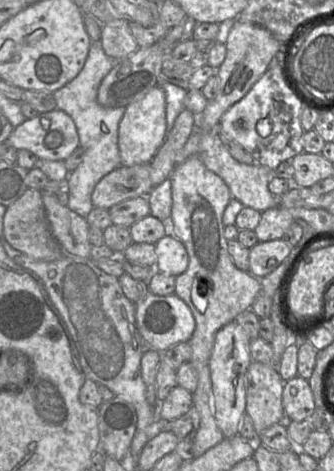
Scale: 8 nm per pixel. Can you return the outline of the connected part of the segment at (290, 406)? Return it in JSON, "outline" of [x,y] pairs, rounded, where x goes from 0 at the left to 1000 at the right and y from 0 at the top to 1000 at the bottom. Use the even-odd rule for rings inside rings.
{"outline":[[[886,798],[850,811],[844,860],[862,892],[907,894],[943,873],[943,854],[922,807]]]}

